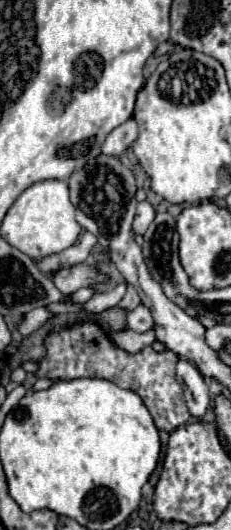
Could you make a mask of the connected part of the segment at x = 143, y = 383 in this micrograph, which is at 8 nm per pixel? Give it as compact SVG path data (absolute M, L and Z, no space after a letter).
M96 323L74 325L60 333L54 333L46 339L46 357L38 363L38 377L48 379L86 379L100 377L116 383L122 389L134 391L142 397L158 429L172 431L190 421L190 411L186 407L182 385L176 381L176 361L178 355L172 351L154 351L152 347L142 349L136 355L130 355L118 349L108 335Z

